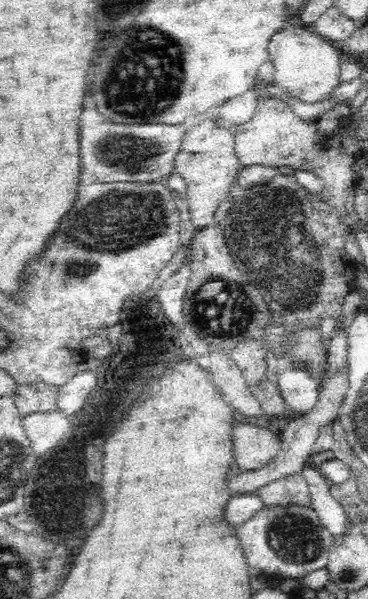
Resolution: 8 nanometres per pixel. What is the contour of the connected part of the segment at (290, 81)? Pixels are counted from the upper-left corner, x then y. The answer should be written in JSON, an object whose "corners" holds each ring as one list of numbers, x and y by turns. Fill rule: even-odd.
{"corners":[[296,19,289,20,270,40,270,62,275,67,272,82,291,97,304,103,316,103,327,99,334,87,340,85,342,48,312,31,311,27]]}

